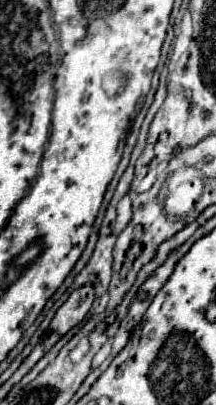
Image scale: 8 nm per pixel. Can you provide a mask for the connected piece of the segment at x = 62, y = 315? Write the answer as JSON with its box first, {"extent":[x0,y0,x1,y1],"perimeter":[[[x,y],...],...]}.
{"extent":[48,286,94,350],"perimeter":[[[80,286],[68,296],[68,300],[58,308],[58,312],[54,314],[54,318],[50,322],[48,350],[88,314],[88,310],[92,308],[92,302],[94,302],[92,286]]]}

